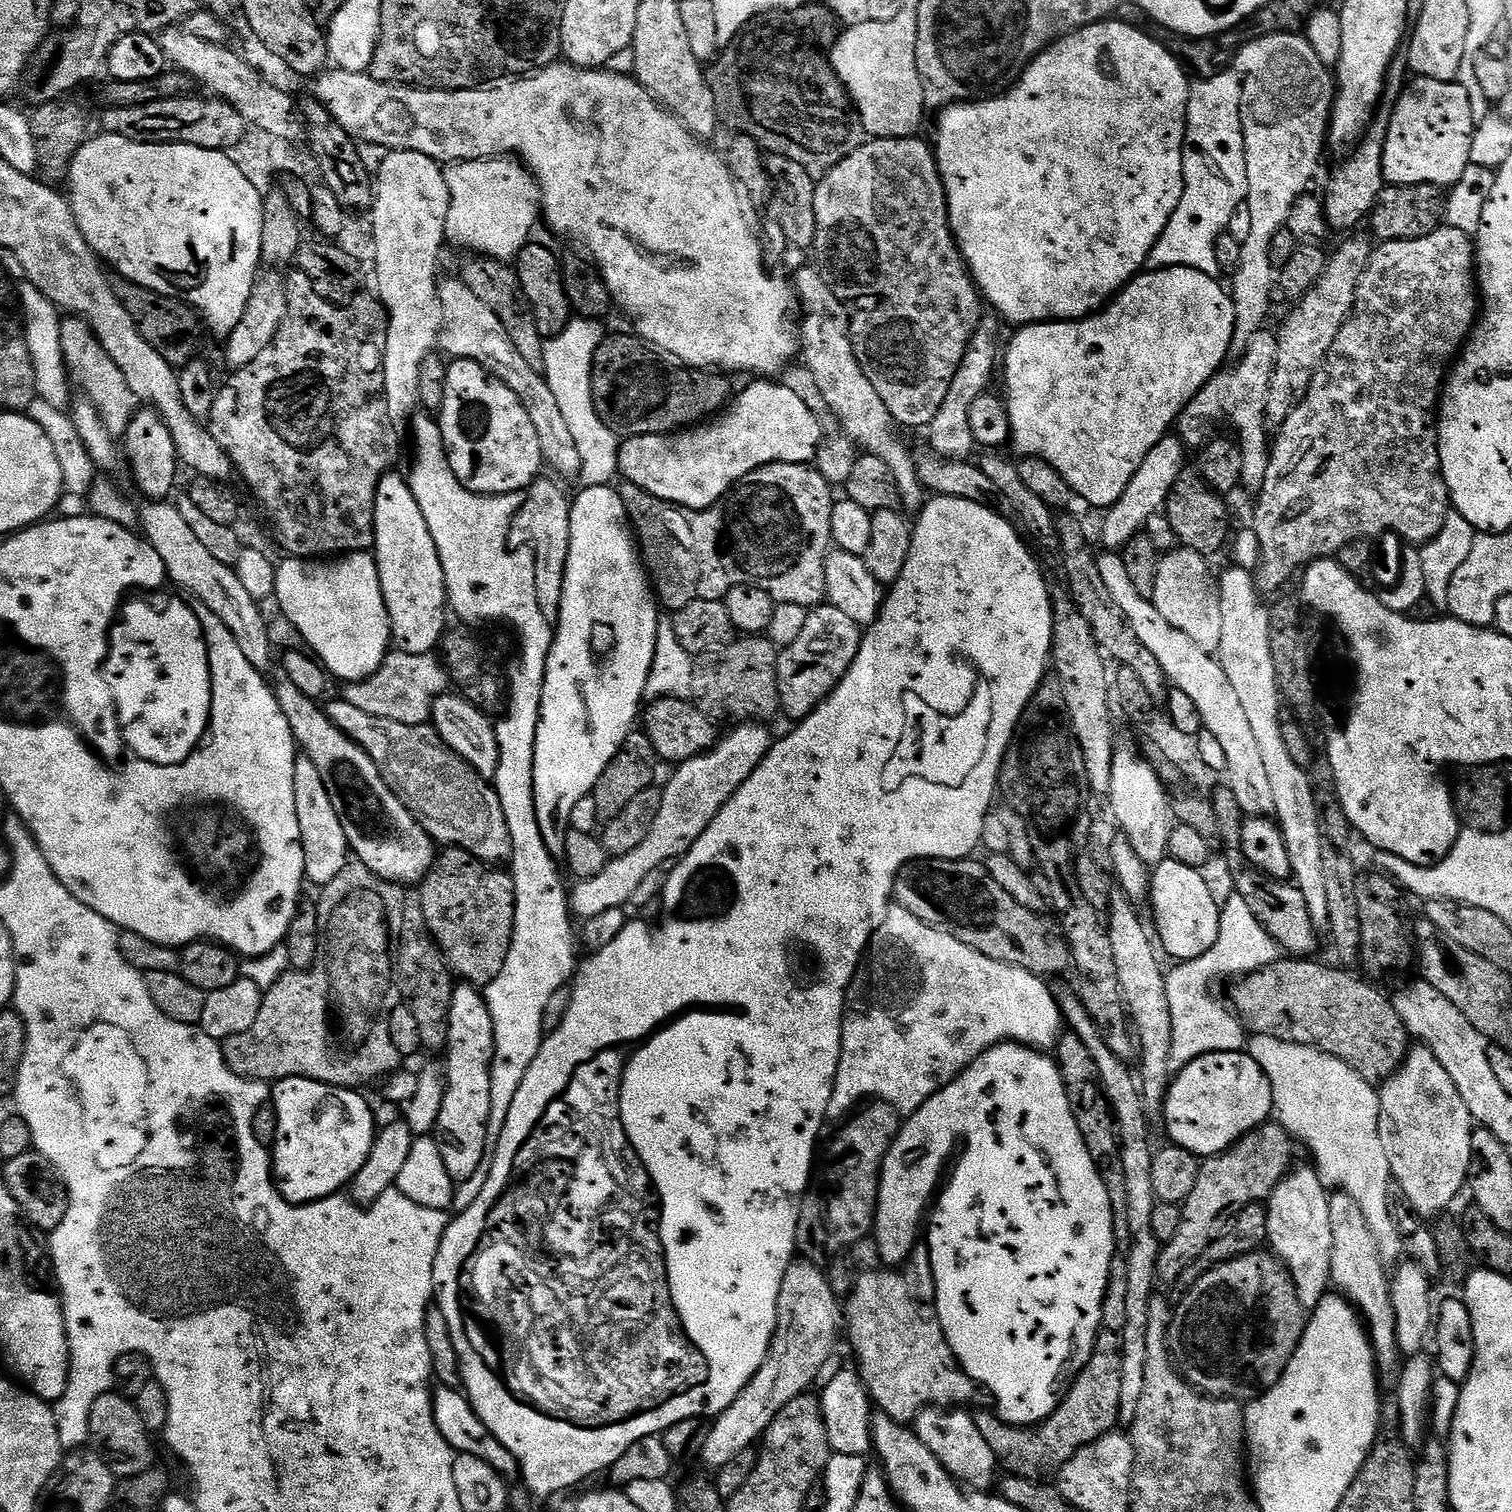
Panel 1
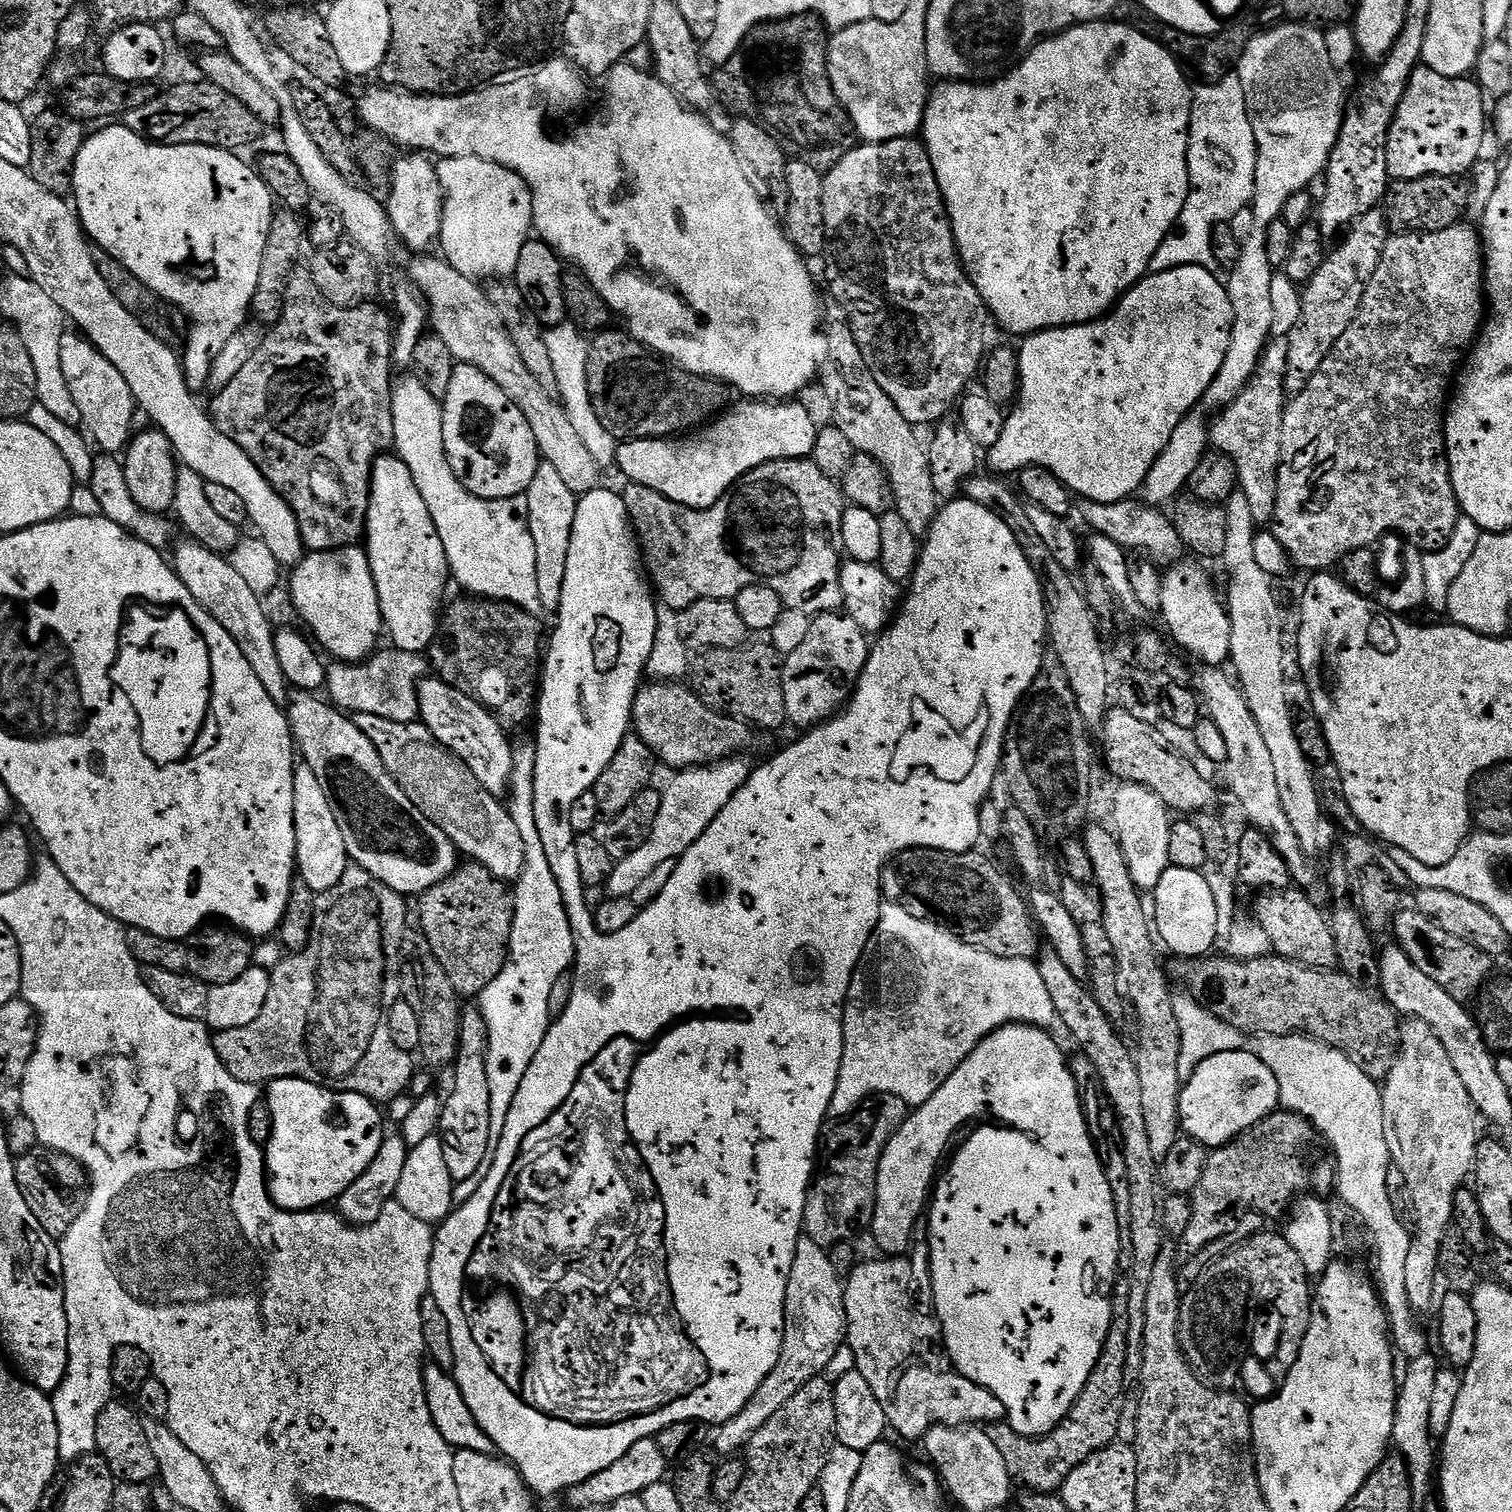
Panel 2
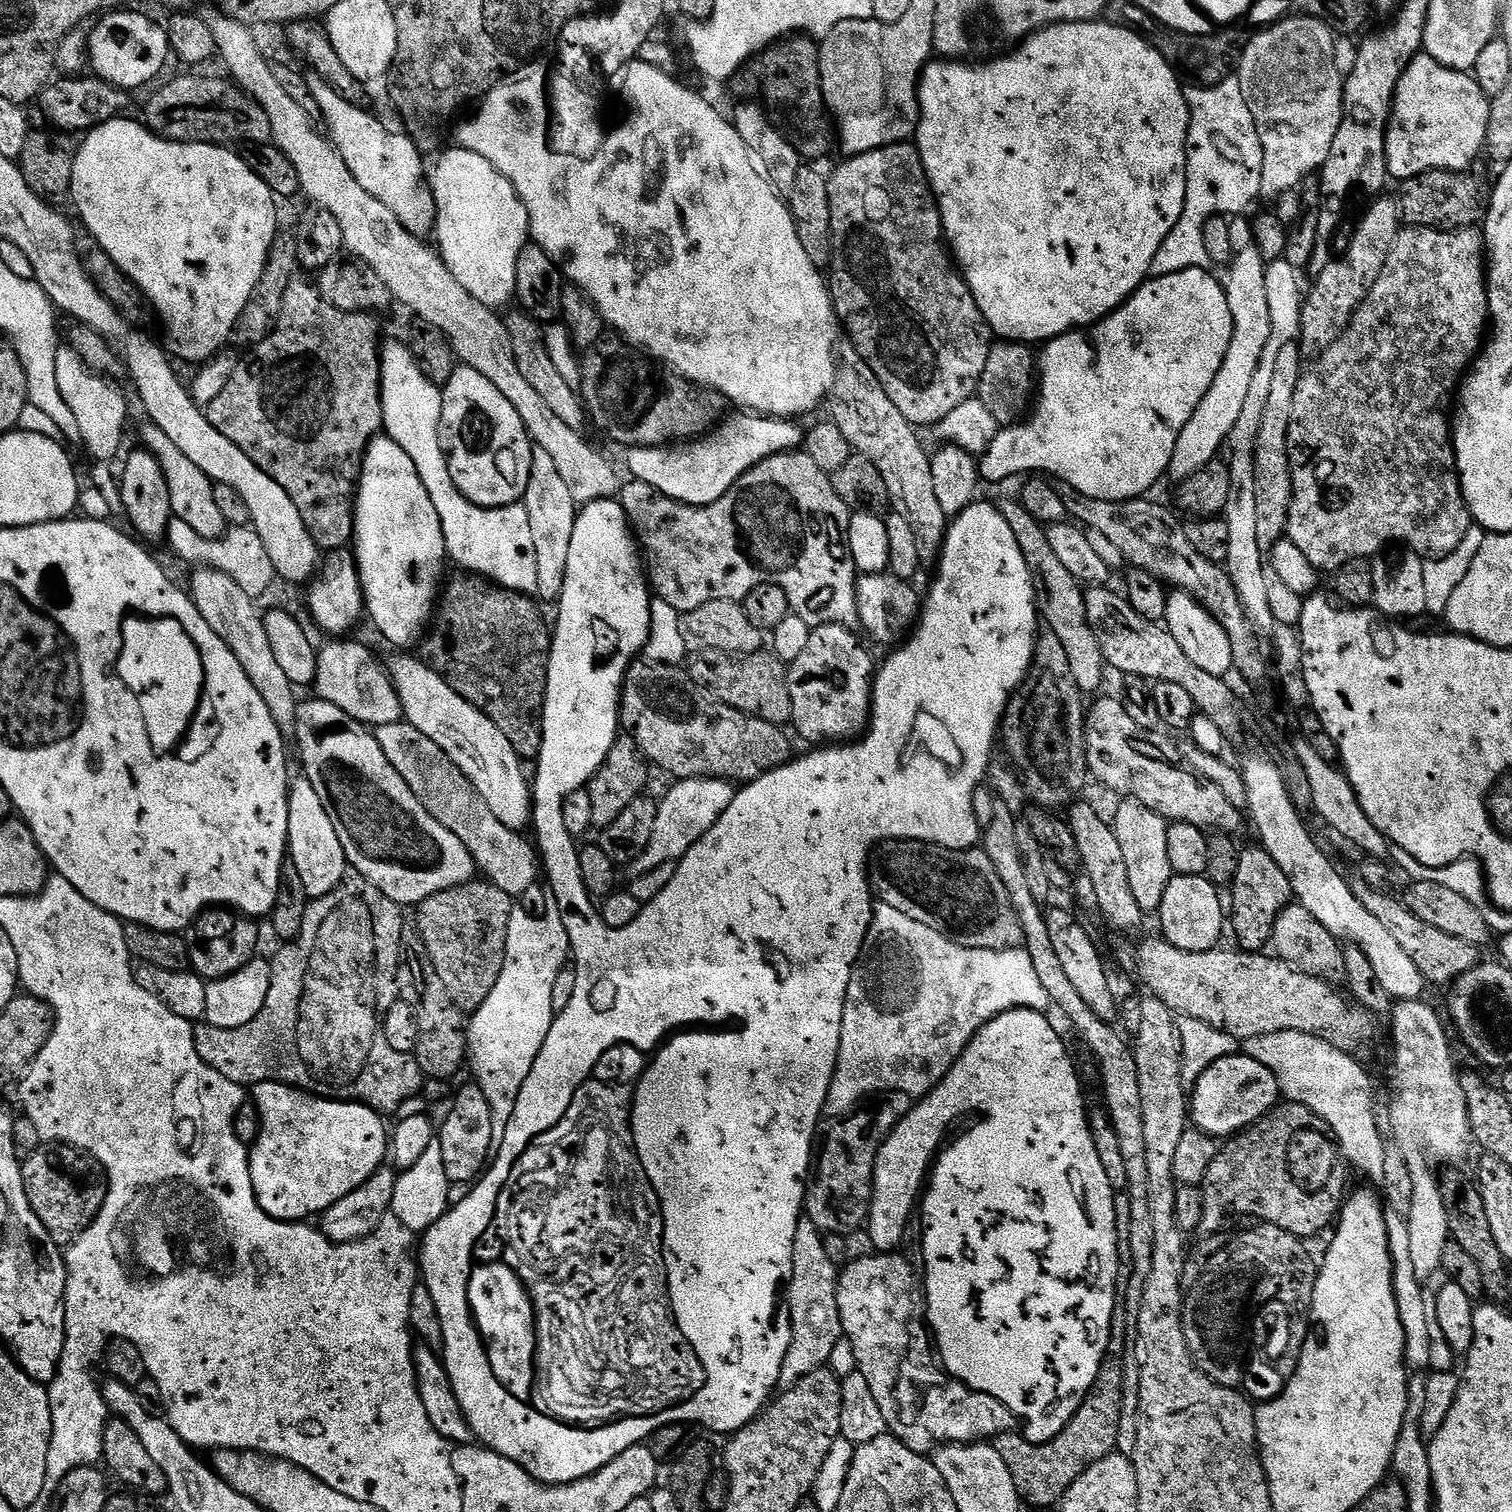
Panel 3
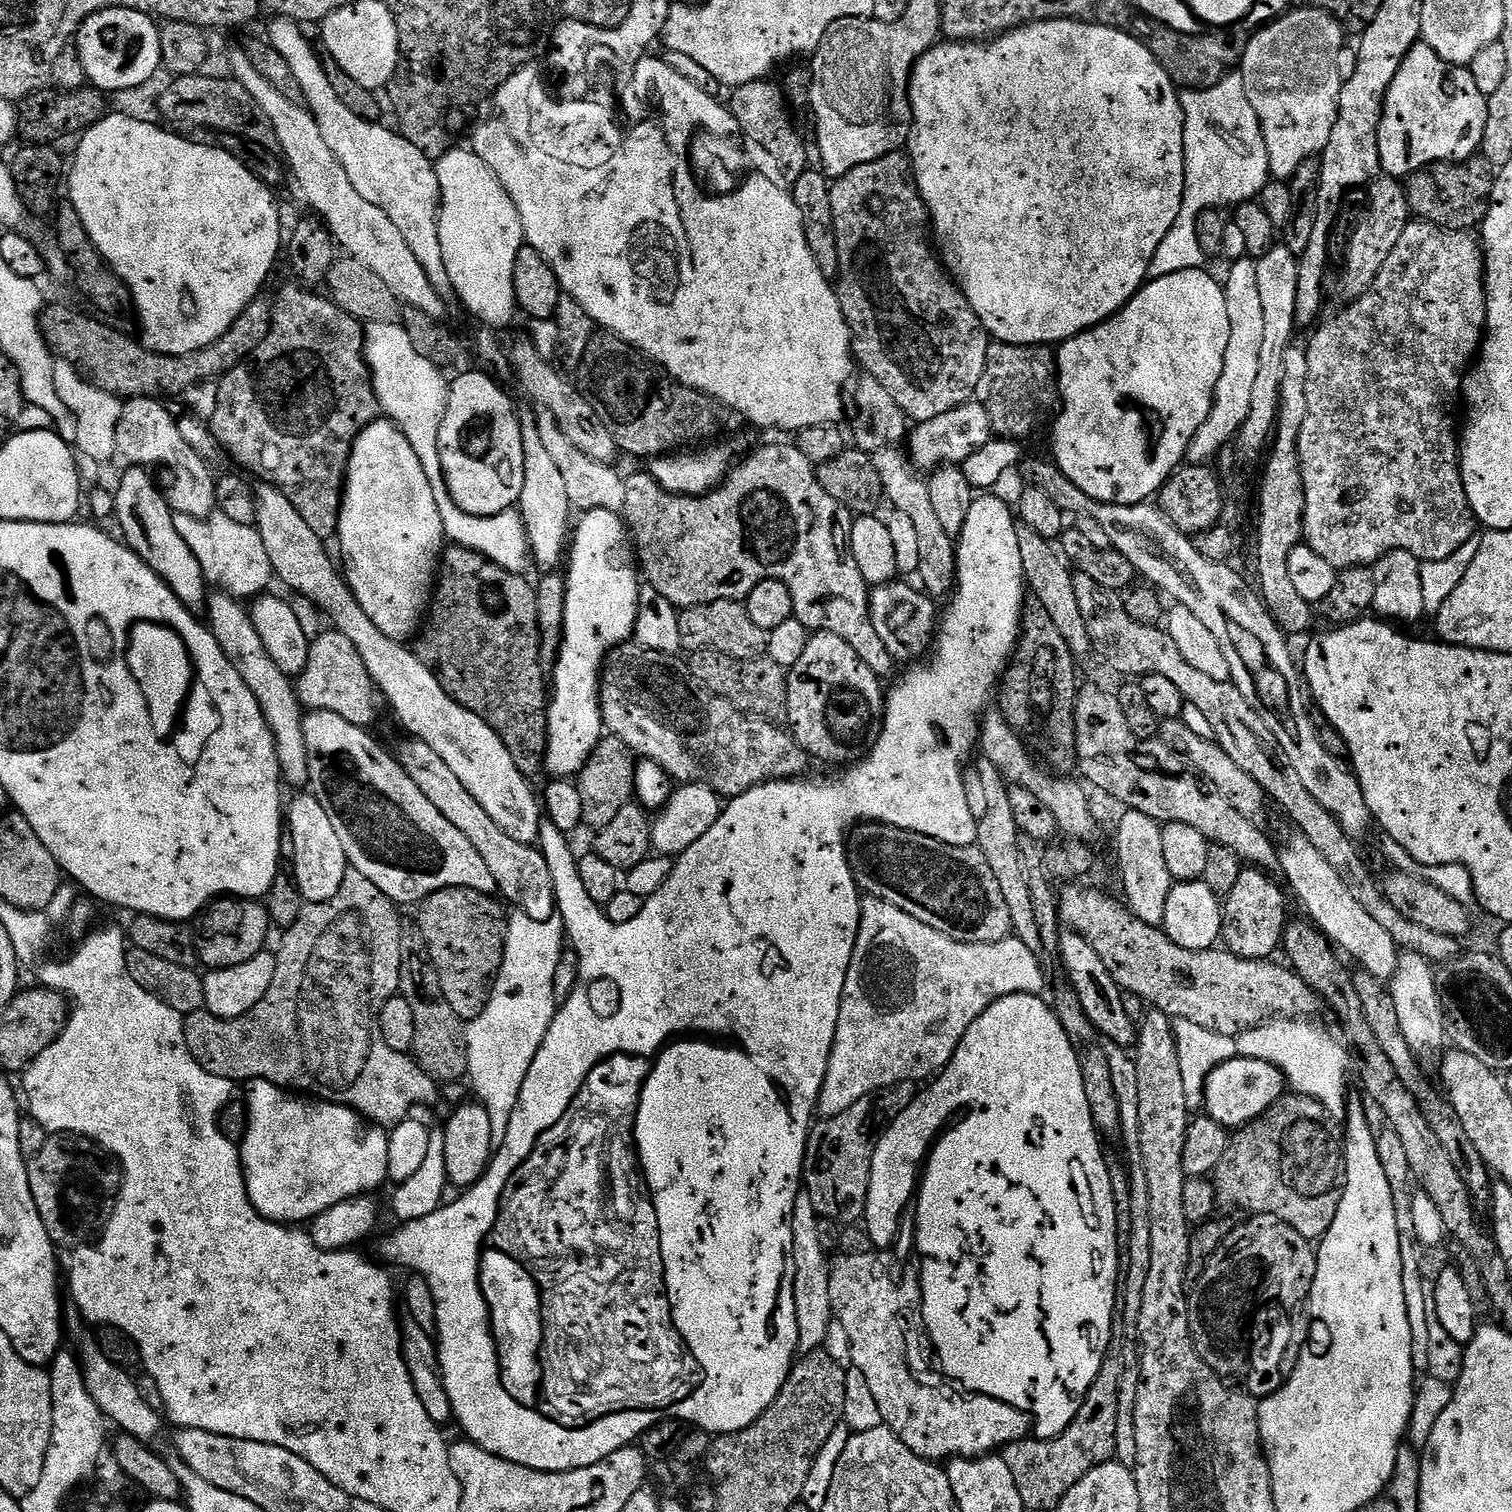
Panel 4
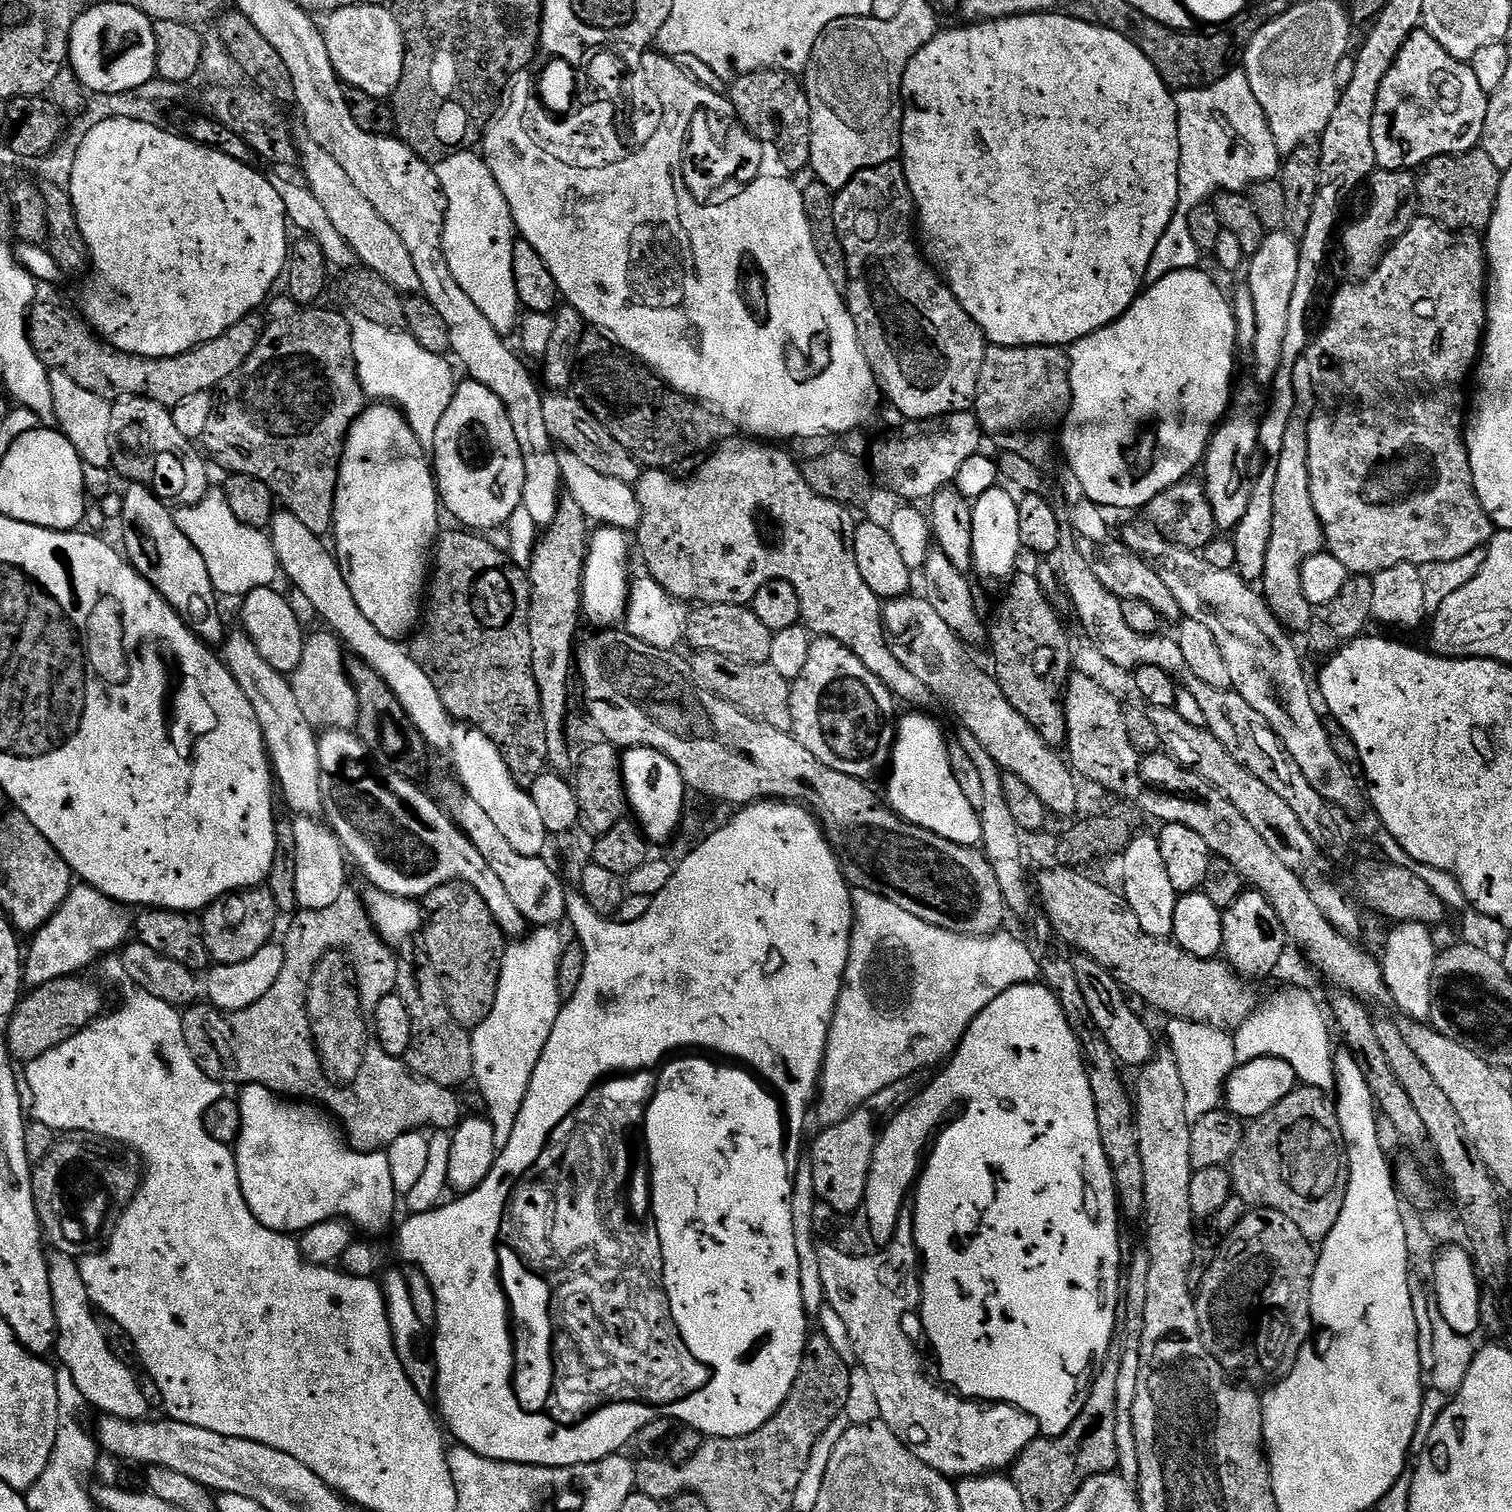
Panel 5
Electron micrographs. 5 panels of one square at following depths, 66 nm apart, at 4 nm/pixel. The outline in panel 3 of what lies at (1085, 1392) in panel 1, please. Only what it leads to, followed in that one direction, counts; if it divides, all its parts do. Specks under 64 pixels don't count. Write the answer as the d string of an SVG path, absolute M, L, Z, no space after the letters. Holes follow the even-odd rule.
M1123 1302L1114 1306L1112 1315L1112 1337L1108 1343L1108 1356L1098 1370L1098 1378L1088 1391L1082 1406L1070 1418L1070 1422L1056 1437L1045 1444L1031 1444L1019 1431L1003 1432L995 1437L994 1446L998 1454L1002 1454L1002 1462L1006 1462L1010 1470L1010 1478L1014 1478L1014 1486L1018 1490L1021 1501L1025 1505L1033 1504L1036 1508L1048 1508L1059 1505L1066 1490L1089 1468L1102 1458L1116 1452L1118 1442L1118 1422L1122 1414L1122 1398L1124 1397L1124 1366L1119 1359L1123 1357L1126 1335L1130 1332L1128 1308Z

